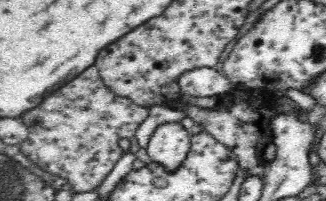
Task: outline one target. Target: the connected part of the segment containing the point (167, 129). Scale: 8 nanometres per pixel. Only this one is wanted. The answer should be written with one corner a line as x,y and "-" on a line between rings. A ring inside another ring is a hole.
181,122
159,124
147,144
147,152
153,162
159,162
167,170
177,170
189,156
191,134

